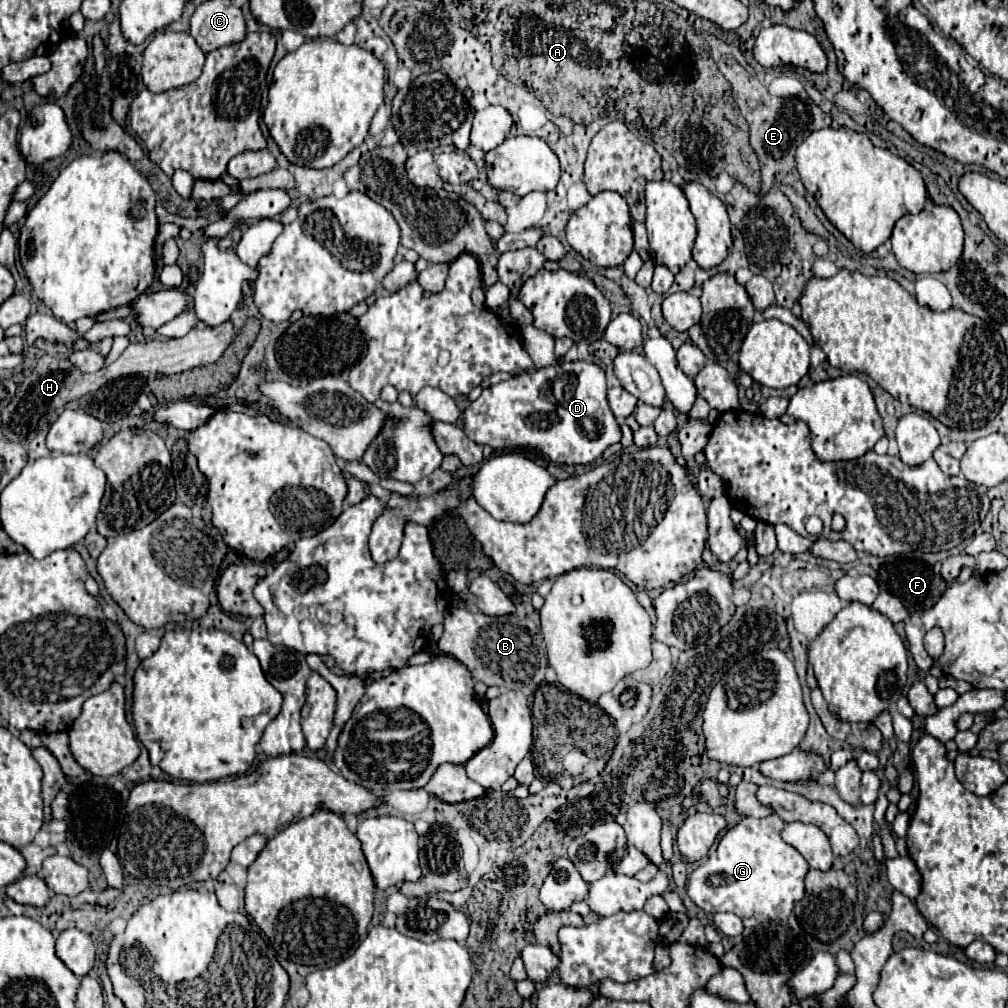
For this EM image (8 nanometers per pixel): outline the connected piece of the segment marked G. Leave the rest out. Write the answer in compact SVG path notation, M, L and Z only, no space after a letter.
M775 813L763 819L743 817L735 827L731 827L727 835L719 841L715 857L709 857L703 865L699 865L693 873L689 873L687 893L693 899L693 903L701 907L705 913L729 911L743 919L757 917L759 921L787 919L795 903L805 897L805 875L809 871L809 865L795 847L791 847L789 843L781 839L783 827L785 827L785 821Z

